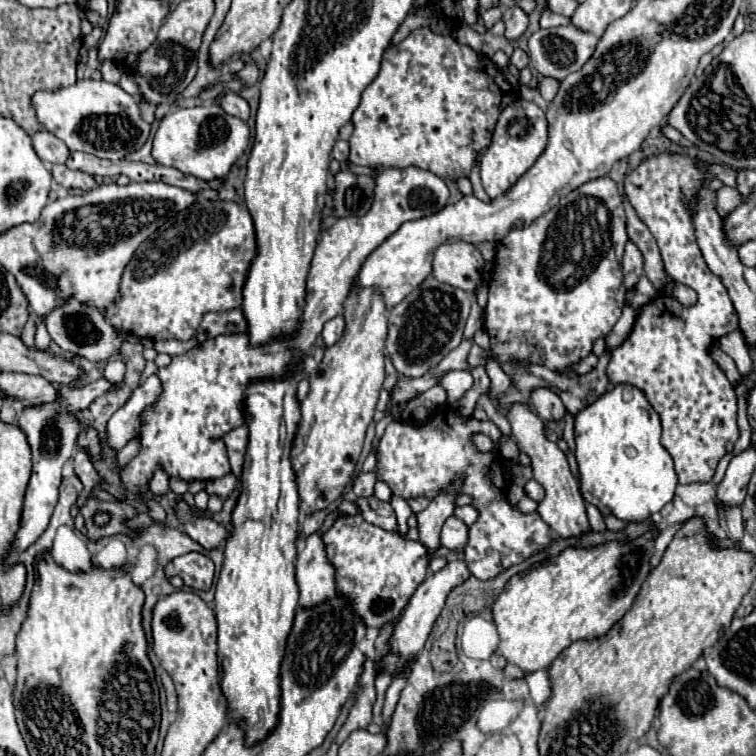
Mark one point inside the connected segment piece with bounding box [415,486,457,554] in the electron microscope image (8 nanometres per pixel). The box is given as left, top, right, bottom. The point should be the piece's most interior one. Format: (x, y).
(430, 521)

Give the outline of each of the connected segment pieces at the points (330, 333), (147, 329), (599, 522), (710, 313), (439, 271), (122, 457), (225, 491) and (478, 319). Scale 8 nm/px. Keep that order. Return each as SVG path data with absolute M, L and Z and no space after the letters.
M335 316L333 320L329 320L329 322L325 324L325 328L323 328L323 340L325 340L325 344L327 344L327 346L333 346L333 344L337 342L337 338L341 338L343 330L345 330L345 320L343 320L343 316Z
M197 200L189 208L177 212L165 222L153 236L149 236L127 264L121 280L121 302L115 302L107 310L107 320L115 328L121 328L139 338L153 340L191 340L205 312L219 312L239 308L243 302L243 286L257 256L255 226L249 210L237 202L225 200Z
M587 504L587 516L589 516L589 524L595 532L605 532L607 530L607 526L605 526L605 522L603 522L603 518L601 518L601 514L595 506Z
M669 150L655 154L651 158L645 158L625 178L625 196L629 198L637 216L647 224L647 228L655 236L657 246L661 250L667 278L673 284L685 284L685 286L693 288L699 296L697 304L693 304L693 306L683 306L673 294L659 294L655 300L641 306L629 338L611 354L611 360L607 364L607 376L613 386L631 384L631 386L639 388L647 396L647 400L655 408L655 412L659 414L661 424L663 424L661 444L667 448L667 452L675 460L679 484L711 482L719 460L727 452L733 450L733 444L739 438L735 390L733 390L731 382L727 380L725 372L719 370L719 364L711 356L713 342L727 336L733 330L737 330L739 320L737 320L737 312L733 308L733 302L729 298L725 284L721 282L721 278L717 274L713 274L705 266L703 254L697 246L695 226L693 226L693 214L695 214L693 204L697 202L697 194L701 188L705 188L715 178L717 176L713 172L697 168L697 158L691 158L691 156L685 156L679 152L669 152Z
M453 242L441 244L433 252L433 272L431 276L453 288L461 288L473 294L477 282L481 280L483 258L473 244Z
M133 438L121 452L117 452L117 468L123 468L127 462L131 462L131 458L137 454L137 438Z
M229 474L229 476L225 476L225 478L217 480L217 482L207 482L205 492L209 496L219 496L219 498L225 500L225 498L231 496L231 492L235 490L235 486L237 486L237 478L233 474Z
M474 300L472 302L470 315L464 329L464 338L473 338L476 331L483 327L483 316L483 309L478 305L477 301Z

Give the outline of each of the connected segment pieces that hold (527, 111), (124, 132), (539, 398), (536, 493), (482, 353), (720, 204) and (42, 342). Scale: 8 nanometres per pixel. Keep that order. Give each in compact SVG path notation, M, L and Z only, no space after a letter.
M517 100L515 104L507 106L493 132L491 146L485 150L481 158L481 182L485 192L491 198L501 198L507 194L507 190L535 164L535 160L543 154L547 148L547 116L545 112L529 102L529 100Z
M85 78L65 88L37 90L31 96L31 106L41 128L63 140L69 150L89 152L107 160L123 160L131 152L139 150L151 130L139 116L137 98L105 80Z
M533 390L531 394L531 402L533 402L533 408L535 412L545 420L563 420L565 418L565 406L561 402L561 398L557 394L553 394L551 390Z
M529 480L529 482L525 484L525 492L527 492L529 498L533 498L533 500L537 500L537 502L541 502L541 498L545 496L545 490L543 490L543 486L541 486L537 480Z
M473 344L473 346L471 346L471 352L469 352L469 358L467 358L469 370L475 368L475 366L479 366L479 364L485 364L489 358L491 358L489 350L481 350L477 344Z
M723 186L717 190L717 214L721 218L727 218L739 204L743 204L743 196L739 194L737 188L729 188L729 186Z
M43 322L37 326L37 334L35 334L35 348L41 350L41 352L51 352L49 350L49 344L51 344L51 338L49 338L49 332L47 328L43 326Z

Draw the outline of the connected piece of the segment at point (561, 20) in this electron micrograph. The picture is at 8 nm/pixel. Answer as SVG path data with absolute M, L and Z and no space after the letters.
M549 8L541 14L541 28L555 28L555 26L561 26L561 24L569 24L569 18L553 14Z

